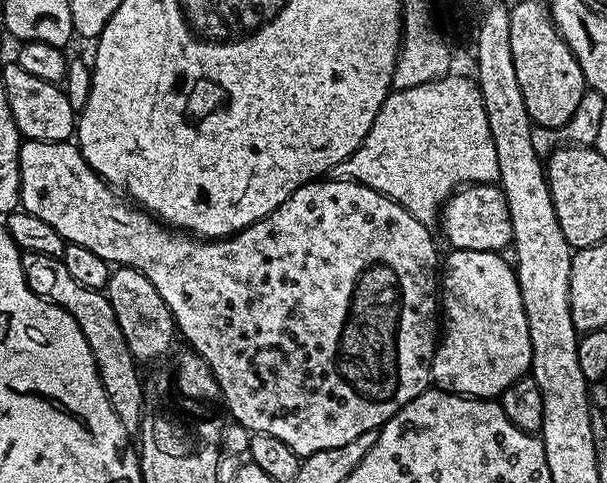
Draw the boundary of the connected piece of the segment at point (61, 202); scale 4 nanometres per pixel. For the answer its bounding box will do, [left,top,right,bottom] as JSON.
[18,139,440,458]

